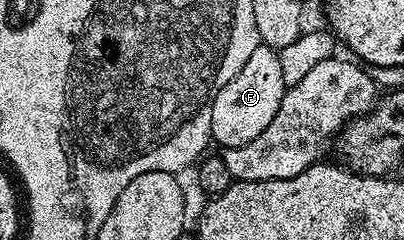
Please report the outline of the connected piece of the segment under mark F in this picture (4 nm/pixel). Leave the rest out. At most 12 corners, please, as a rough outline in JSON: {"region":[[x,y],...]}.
{"region":[[260,43],[214,96],[211,140],[256,139],[287,88],[277,50]]}

